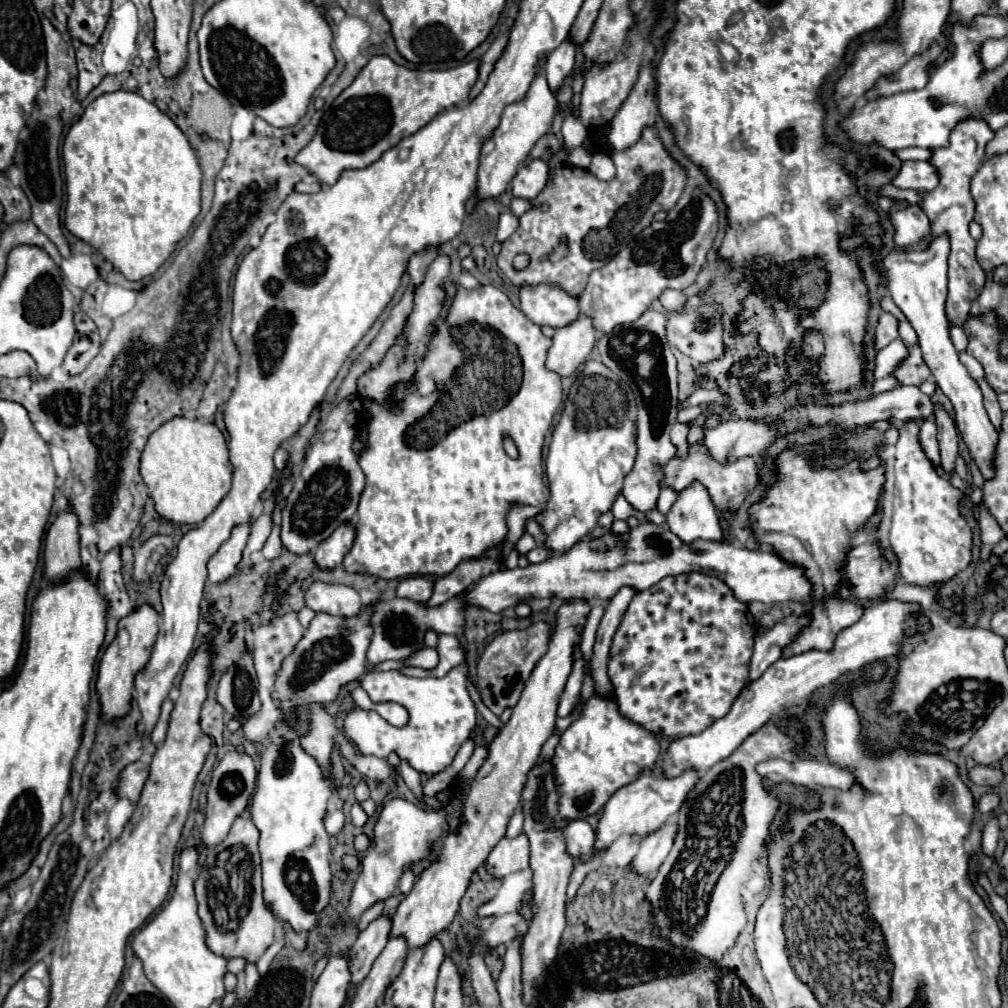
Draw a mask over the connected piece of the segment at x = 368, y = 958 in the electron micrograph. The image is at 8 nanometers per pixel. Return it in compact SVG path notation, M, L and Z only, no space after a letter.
M379 917L365 931L359 933L359 937L357 937L357 941L349 953L349 971L351 971L349 997L355 993L359 983L367 977L373 961L385 949L387 941L389 941L389 929L391 929L391 919Z

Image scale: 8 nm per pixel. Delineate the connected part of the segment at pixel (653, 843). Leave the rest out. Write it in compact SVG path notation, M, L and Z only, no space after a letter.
M667 821L663 827L653 831L653 835L647 835L641 843L639 853L631 861L631 867L639 875L655 873L661 867L661 863L667 859L671 847L673 847L673 841L677 837L677 831L679 831L677 821Z

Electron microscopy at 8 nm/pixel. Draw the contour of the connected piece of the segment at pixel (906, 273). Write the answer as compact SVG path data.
M939 235L933 237L931 243L921 251L893 251L889 253L883 263L879 265L881 273L885 275L887 289L893 297L893 301L899 305L899 309L905 313L909 323L919 335L919 347L923 351L923 359L927 367L931 369L937 385L941 391L951 399L953 409L957 413L957 429L971 453L971 459L979 467L983 479L993 479L993 459L995 459L995 447L997 447L997 429L991 425L987 411L983 407L983 397L979 385L969 377L967 369L961 365L957 351L949 337L949 317L945 313L945 299L947 299L947 257L949 257L949 237Z

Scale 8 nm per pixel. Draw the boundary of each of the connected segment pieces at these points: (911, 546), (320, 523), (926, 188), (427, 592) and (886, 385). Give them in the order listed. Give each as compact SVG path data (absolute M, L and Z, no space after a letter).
M905 423L899 427L899 441L893 469L893 525L889 545L899 557L899 569L911 585L947 583L971 563L973 531L967 517L959 511L959 501L965 499L961 489L941 479L919 445L919 425Z
M349 395L337 403L319 425L319 437L307 451L301 473L293 483L291 495L287 497L287 507L283 509L281 541L291 553L311 553L313 547L325 541L341 523L349 523L357 513L359 497L365 487L365 475L353 449L359 431L359 411L359 397Z
M905 161L893 183L901 189L913 189L919 193L929 193L937 187L939 175L931 163Z
M407 577L397 587L399 597L419 601L419 603L429 601L431 593L433 593L433 581L429 581L425 577Z
M889 375L888 377L875 380L875 394L890 391L899 386L898 380L894 376Z

